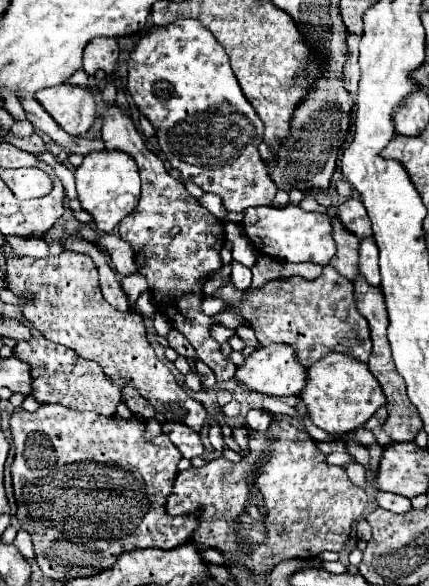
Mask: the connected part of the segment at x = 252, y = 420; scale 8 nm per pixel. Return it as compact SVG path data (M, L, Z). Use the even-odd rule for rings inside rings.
M252 409L246 415L246 425L254 431L266 431L270 421L272 421L272 415L268 411L262 411L262 409Z

